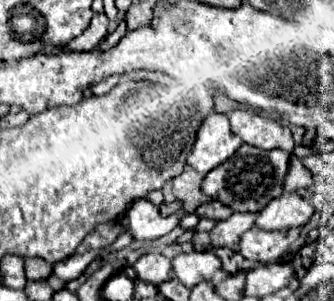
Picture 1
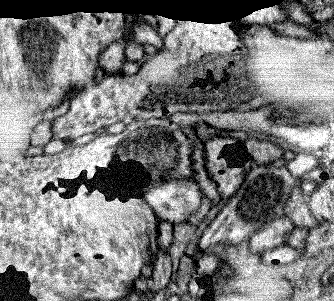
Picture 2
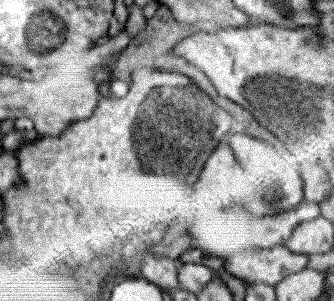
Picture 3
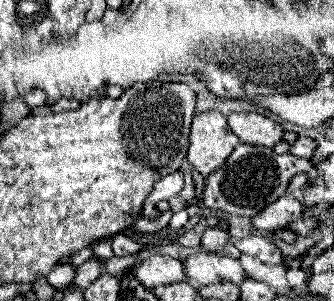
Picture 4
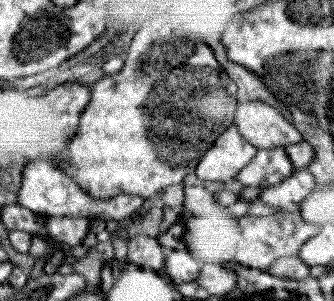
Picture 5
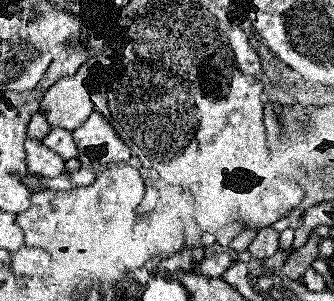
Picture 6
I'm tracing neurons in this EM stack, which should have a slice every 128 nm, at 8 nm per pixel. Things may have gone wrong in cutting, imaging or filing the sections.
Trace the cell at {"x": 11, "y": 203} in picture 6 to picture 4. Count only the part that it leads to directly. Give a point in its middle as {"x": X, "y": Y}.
{"x": 287, "y": 210}

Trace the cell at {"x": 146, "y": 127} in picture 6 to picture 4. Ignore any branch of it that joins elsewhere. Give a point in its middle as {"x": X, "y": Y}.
{"x": 57, "y": 181}

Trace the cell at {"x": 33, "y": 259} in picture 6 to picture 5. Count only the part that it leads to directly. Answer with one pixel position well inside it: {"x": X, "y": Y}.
{"x": 289, "y": 267}

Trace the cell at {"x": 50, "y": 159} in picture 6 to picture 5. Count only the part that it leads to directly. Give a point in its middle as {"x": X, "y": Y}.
{"x": 284, "y": 199}

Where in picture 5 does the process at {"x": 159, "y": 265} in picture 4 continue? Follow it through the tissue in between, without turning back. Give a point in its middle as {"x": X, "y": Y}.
{"x": 146, "y": 253}

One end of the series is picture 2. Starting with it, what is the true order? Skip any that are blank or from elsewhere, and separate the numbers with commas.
2, 4, 1, 3, 5, 6

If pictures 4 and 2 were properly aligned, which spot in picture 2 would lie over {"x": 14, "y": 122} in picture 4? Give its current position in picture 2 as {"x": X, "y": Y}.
{"x": 19, "y": 164}

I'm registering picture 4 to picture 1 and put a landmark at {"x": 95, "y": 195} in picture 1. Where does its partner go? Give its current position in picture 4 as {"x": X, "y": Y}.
{"x": 100, "y": 196}

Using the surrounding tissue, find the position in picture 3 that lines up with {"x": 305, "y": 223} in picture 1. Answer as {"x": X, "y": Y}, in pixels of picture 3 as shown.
{"x": 322, "y": 244}

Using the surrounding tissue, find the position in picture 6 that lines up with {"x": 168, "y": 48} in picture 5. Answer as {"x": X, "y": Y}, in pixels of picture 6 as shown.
{"x": 187, "y": 48}

